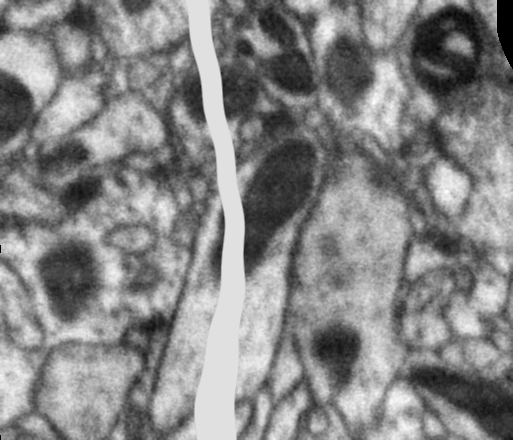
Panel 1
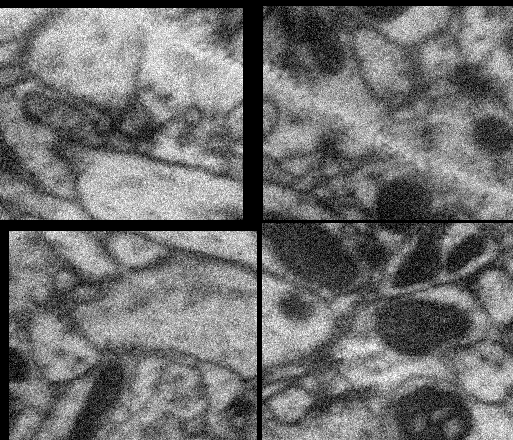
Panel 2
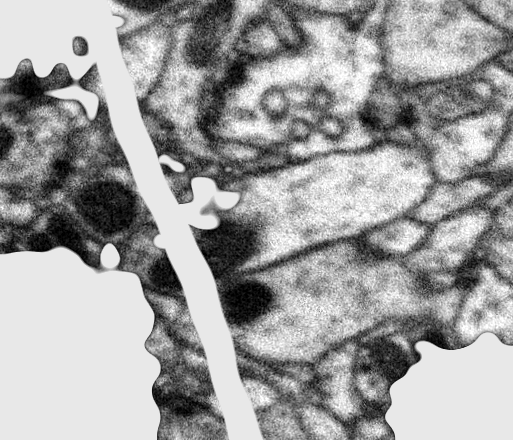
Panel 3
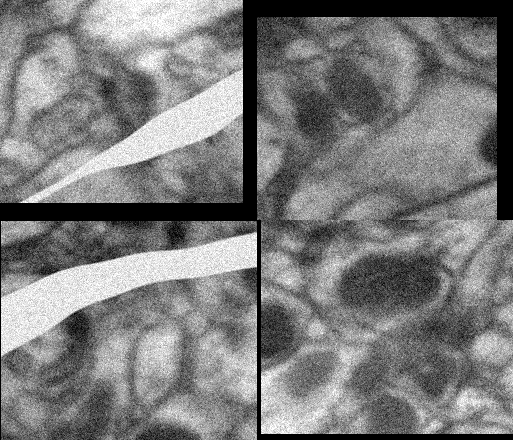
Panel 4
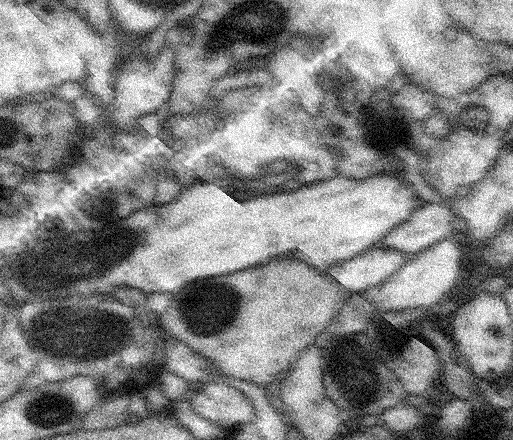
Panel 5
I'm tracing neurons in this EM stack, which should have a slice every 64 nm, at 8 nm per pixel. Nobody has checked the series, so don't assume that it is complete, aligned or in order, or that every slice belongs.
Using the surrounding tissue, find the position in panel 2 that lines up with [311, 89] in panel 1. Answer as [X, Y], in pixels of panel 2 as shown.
[397, 284]

